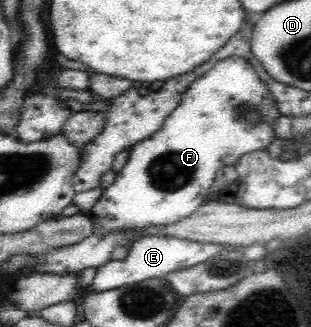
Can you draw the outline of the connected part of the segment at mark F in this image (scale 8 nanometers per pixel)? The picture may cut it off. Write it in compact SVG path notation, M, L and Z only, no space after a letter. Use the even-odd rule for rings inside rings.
M231 56L230 58L225 58L224 60L219 60L214 68L211 68L204 76L200 76L198 80L194 80L190 86L188 86L188 90L182 94L182 98L180 98L180 105L170 113L170 116L164 120L162 126L145 138L130 147L128 161L122 168L122 170L116 173L116 177L114 182L103 190L102 195L94 204L94 206L89 210L88 217L94 223L94 232L92 232L92 236L77 242L76 244L66 245L65 247L50 249L45 253L38 253L36 256L32 256L35 260L35 265L33 266L34 272L38 274L78 274L80 270L84 270L84 268L98 268L101 267L102 264L106 264L106 261L111 259L111 252L113 251L113 245L124 245L130 246L134 241L138 240L138 238L133 238L133 234L136 231L141 231L149 226L158 226L158 225L169 225L174 224L176 221L183 219L184 217L189 217L189 214L192 214L198 207L204 204L204 196L207 195L208 190L212 186L215 178L215 172L220 167L224 165L233 165L235 166L236 161L241 158L242 155L248 154L249 152L266 150L270 143L274 140L275 134L271 129L271 124L282 114L280 111L276 109L276 100L273 100L273 96L268 92L266 85L258 78L254 67L246 61L246 59L240 56ZM241 107L248 107L252 113L255 113L255 116L259 118L257 123L252 123L250 119L246 119L246 117L242 117L242 115L238 115L239 109Z

